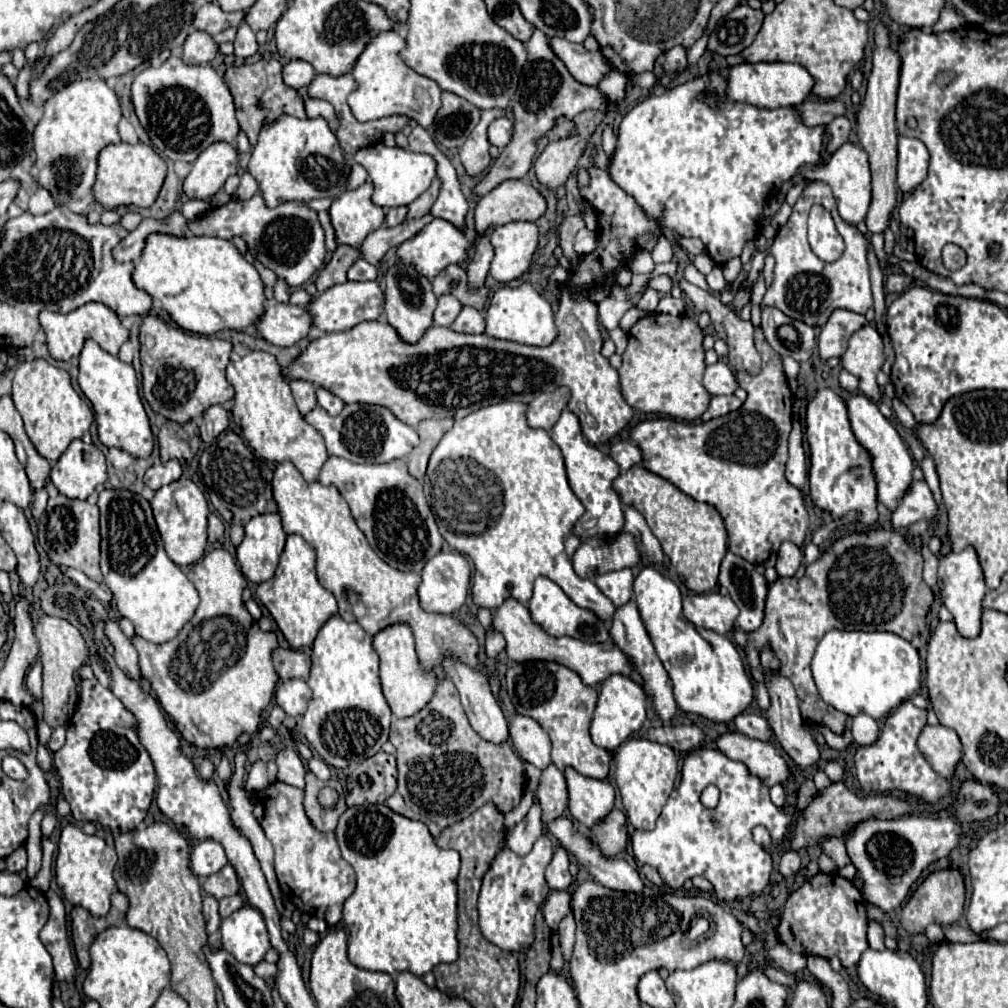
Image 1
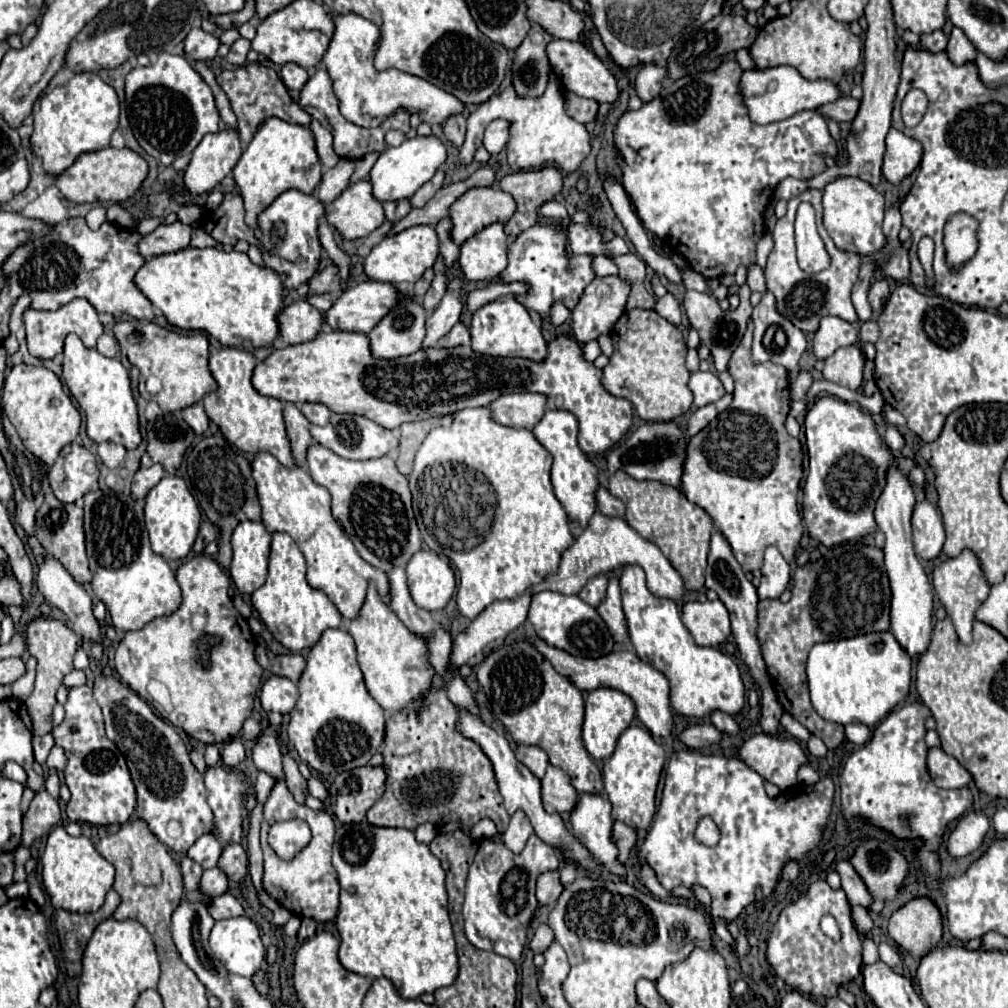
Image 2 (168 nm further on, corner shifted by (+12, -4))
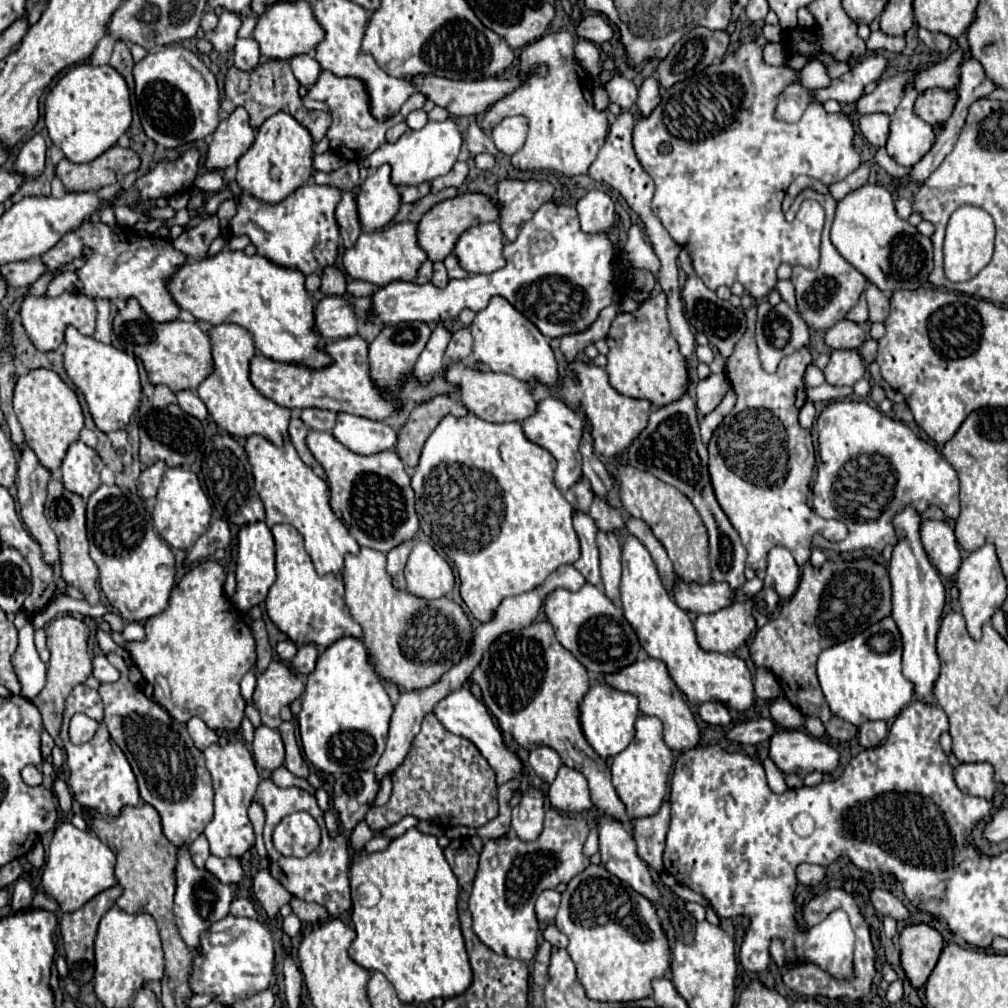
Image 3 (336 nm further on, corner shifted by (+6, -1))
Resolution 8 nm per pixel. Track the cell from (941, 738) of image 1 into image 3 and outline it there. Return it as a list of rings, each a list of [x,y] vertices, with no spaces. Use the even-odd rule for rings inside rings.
[[[961,763],[953,769],[953,777],[963,793],[985,799],[991,799],[995,793],[993,767],[989,763]]]

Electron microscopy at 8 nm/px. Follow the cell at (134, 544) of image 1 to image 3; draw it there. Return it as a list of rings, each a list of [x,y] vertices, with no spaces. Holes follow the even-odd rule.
[[[101,485],[87,503],[87,531],[91,543],[91,559],[99,567],[99,585],[107,601],[125,621],[145,621],[169,607],[169,595],[175,587],[175,557],[169,545],[157,535],[147,505],[117,485]]]

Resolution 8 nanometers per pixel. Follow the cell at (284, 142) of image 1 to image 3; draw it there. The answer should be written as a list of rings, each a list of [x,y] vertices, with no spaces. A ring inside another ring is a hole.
[[[275,113],[259,129],[255,143],[237,161],[237,185],[265,203],[279,203],[295,189],[311,181],[313,169],[313,137],[289,113]]]

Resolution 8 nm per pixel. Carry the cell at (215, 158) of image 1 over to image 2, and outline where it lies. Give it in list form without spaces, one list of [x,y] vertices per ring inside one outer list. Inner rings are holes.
[[[235,128],[207,134],[193,150],[185,172],[185,186],[191,194],[211,192],[241,158],[241,142]]]

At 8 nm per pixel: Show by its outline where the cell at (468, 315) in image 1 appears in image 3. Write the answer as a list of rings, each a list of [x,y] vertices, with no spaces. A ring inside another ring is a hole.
[[[461,327],[459,331],[453,333],[445,355],[449,357],[449,361],[463,361],[471,357],[471,353],[473,353],[473,335],[469,327]]]

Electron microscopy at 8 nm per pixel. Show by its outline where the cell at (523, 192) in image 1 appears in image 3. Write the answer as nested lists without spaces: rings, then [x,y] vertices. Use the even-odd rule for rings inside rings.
[[[459,193],[453,199],[445,199],[433,205],[423,219],[419,221],[419,245],[427,253],[431,261],[443,261],[449,253],[453,253],[457,239],[471,227],[483,221],[497,221],[499,219],[499,203],[495,203],[485,193]]]

